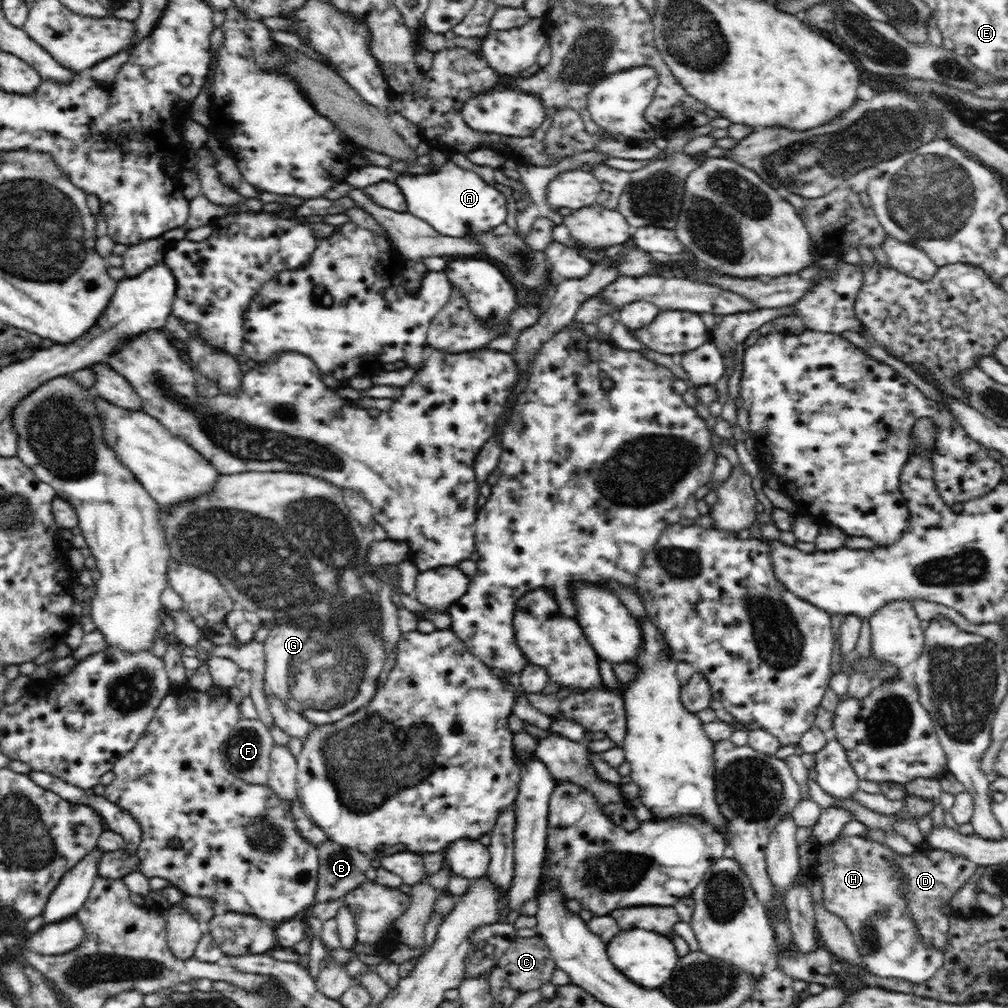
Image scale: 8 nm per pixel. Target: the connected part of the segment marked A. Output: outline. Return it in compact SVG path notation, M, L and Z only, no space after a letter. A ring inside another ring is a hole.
M449 160L439 171L430 174L400 175L394 179L399 190L405 196L407 211L427 222L436 232L452 238L462 238L468 232L488 232L502 222L506 222L506 190L499 185L486 183L477 173L464 170Z

